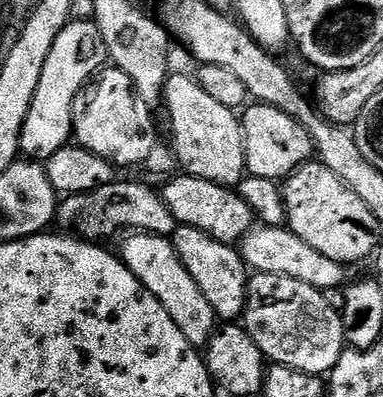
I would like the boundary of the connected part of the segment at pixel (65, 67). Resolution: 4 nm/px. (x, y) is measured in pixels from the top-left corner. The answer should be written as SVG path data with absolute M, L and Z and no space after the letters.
M69 22L68 26L62 29L62 33L54 37L50 51L46 53L45 64L42 65L42 75L38 77L34 101L22 125L19 152L21 156L32 161L45 161L66 147L72 132L74 97L101 70L100 59L102 61L102 51L97 44L97 36L87 22Z

